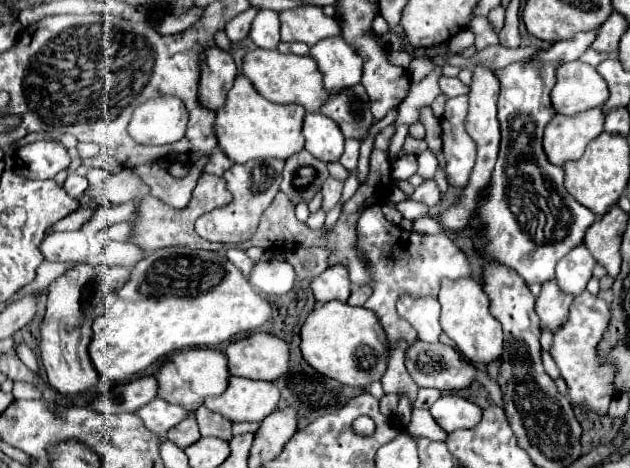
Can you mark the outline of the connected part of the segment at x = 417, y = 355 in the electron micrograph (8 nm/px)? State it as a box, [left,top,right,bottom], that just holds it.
[405,340,475,392]

